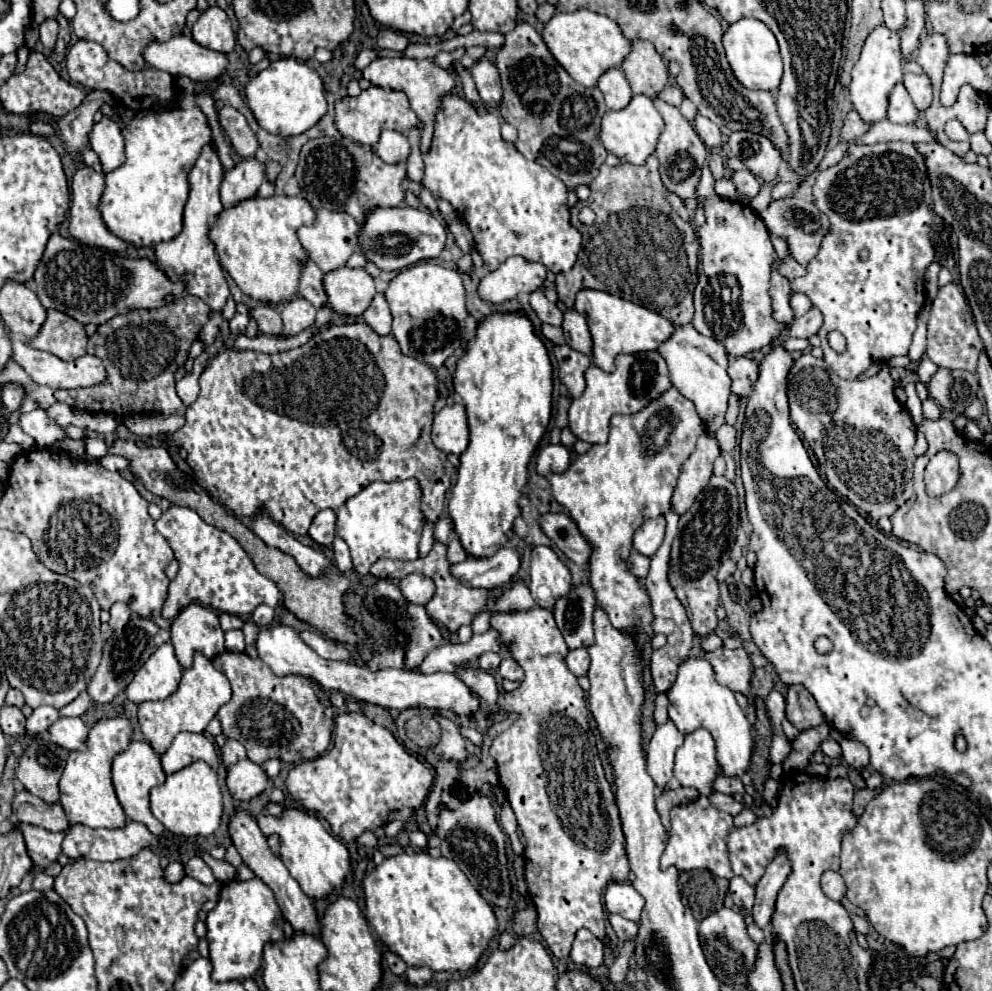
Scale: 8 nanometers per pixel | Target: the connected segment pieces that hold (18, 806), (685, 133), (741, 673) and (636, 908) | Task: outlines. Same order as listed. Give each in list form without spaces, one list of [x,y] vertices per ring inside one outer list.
[[[18,791],[14,795],[12,811],[18,821],[30,823],[36,827],[44,827],[48,831],[64,831],[70,825],[60,803],[50,805],[50,803],[30,795],[28,791]]]
[[[652,97],[652,101],[654,101],[656,109],[660,111],[660,115],[664,117],[664,131],[660,133],[658,145],[656,145],[656,157],[660,161],[662,181],[672,193],[676,193],[682,199],[688,199],[696,193],[696,185],[700,181],[700,169],[706,159],[706,147],[700,141],[700,137],[696,135],[692,123],[686,117],[682,117],[678,107],[668,105],[666,101],[662,101],[658,97]]]
[[[718,647],[716,651],[706,651],[704,659],[710,661],[714,669],[714,677],[720,685],[748,693],[750,691],[750,681],[752,681],[752,665],[748,659],[748,653],[744,649],[726,649]]]
[[[610,883],[606,889],[606,909],[610,913],[622,915],[630,921],[640,921],[640,911],[644,907],[642,895],[630,883]]]

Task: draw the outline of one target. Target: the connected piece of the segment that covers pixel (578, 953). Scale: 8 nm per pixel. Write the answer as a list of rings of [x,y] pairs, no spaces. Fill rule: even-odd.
[[[580,929],[572,943],[570,959],[580,967],[598,967],[604,963],[606,945],[598,941],[588,929]]]

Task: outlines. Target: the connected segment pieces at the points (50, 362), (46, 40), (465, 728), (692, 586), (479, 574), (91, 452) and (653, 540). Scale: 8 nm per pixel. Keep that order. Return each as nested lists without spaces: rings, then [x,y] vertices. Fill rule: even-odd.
[[[12,341],[12,349],[14,349],[12,359],[20,367],[24,367],[24,371],[38,385],[46,385],[52,389],[74,389],[74,387],[92,387],[92,385],[106,381],[106,369],[102,365],[102,359],[98,359],[96,355],[82,355],[74,361],[62,361],[62,359],[54,357],[52,353],[46,353],[46,351],[40,351],[40,349],[26,345],[24,341]]]
[[[50,17],[40,25],[40,41],[44,47],[54,49],[56,37],[58,37],[58,21],[54,17]]]
[[[462,725],[460,727],[460,735],[464,737],[464,739],[468,739],[468,741],[472,741],[474,745],[480,745],[482,743],[482,733],[476,729],[476,727],[472,727],[472,725]]]
[[[710,477],[710,483],[696,497],[692,509],[680,517],[678,535],[672,543],[670,557],[670,585],[684,605],[692,629],[696,635],[708,635],[716,629],[716,607],[720,603],[720,589],[716,581],[716,571],[724,559],[728,559],[734,545],[734,531],[738,523],[738,493],[734,483],[726,477]]]
[[[502,547],[494,557],[488,559],[466,559],[450,565],[452,577],[468,587],[492,589],[508,583],[520,567],[520,557],[514,547]]]
[[[84,435],[82,441],[84,441],[84,447],[86,447],[86,455],[88,455],[88,457],[92,457],[92,459],[100,459],[100,457],[108,455],[108,445],[106,445],[102,439]]]
[[[662,515],[654,517],[654,519],[644,519],[644,523],[634,533],[634,539],[632,539],[634,549],[646,557],[652,557],[658,551],[658,547],[662,545],[664,527],[666,527],[666,521]]]

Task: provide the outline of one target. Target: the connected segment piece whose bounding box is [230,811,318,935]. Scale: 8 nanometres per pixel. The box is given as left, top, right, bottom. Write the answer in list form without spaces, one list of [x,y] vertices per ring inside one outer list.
[[[236,811],[234,817],[232,817],[232,821],[230,821],[230,837],[232,837],[234,847],[238,849],[238,853],[242,857],[242,863],[246,867],[250,867],[254,871],[254,875],[258,879],[262,879],[272,889],[272,893],[276,897],[276,903],[280,905],[280,911],[282,911],[284,919],[288,919],[294,929],[310,929],[310,933],[318,935],[318,917],[314,913],[310,897],[300,889],[298,881],[294,881],[290,877],[290,873],[284,867],[284,863],[280,861],[280,857],[276,857],[276,855],[270,853],[266,837],[258,829],[258,823],[254,821],[254,817],[248,815],[246,811]]]

